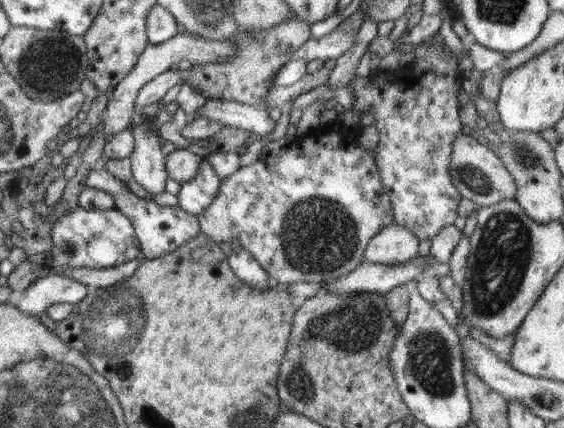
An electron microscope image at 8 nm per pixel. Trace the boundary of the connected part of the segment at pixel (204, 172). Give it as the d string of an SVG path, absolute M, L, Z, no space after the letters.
M203 160L197 174L193 180L182 184L178 195L178 205L193 216L205 212L217 198L220 188L220 179L207 160Z

